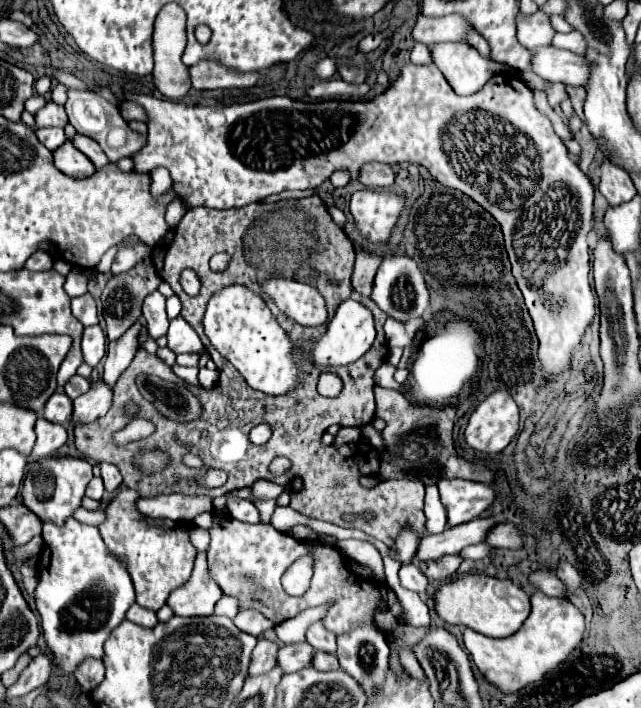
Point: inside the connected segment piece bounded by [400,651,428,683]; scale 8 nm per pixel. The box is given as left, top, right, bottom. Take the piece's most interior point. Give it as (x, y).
(410, 663)

